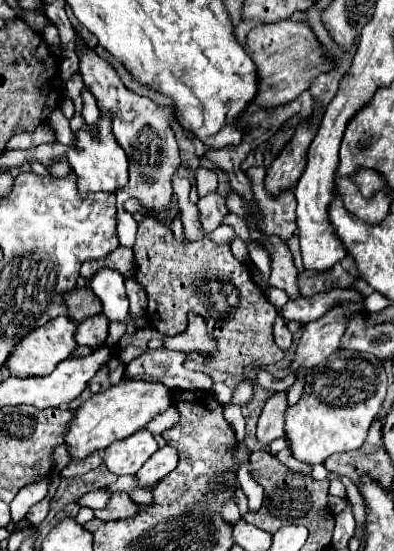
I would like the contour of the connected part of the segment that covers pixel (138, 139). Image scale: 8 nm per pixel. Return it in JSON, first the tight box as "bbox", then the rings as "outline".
{"bbox":[79,42,181,212],"outline":[[[83,42],[83,50],[79,54],[79,74],[83,78],[85,88],[95,96],[99,110],[111,114],[113,134],[129,160],[129,182],[119,188],[119,192],[115,192],[117,202],[123,204],[129,198],[137,198],[139,204],[147,210],[167,212],[173,198],[173,176],[181,164],[179,146],[169,128],[169,118],[175,116],[175,110],[161,108],[149,98],[137,96],[127,90],[119,80],[117,72],[111,68],[111,64],[97,56],[93,48],[87,46],[87,42]]]}

